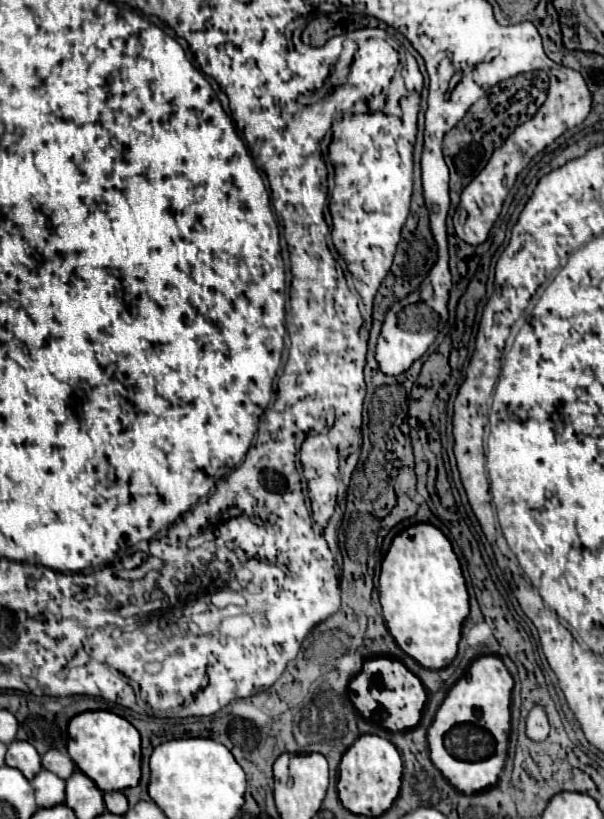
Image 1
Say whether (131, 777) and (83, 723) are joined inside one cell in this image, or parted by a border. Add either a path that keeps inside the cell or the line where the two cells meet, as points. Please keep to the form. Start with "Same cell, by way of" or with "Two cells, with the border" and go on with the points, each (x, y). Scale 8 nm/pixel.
Same cell, by way of (129, 761), (101, 731)

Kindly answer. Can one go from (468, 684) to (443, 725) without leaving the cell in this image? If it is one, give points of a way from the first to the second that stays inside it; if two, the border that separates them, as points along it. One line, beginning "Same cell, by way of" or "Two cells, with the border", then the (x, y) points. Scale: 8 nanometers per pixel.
Same cell, by way of (453, 706)

